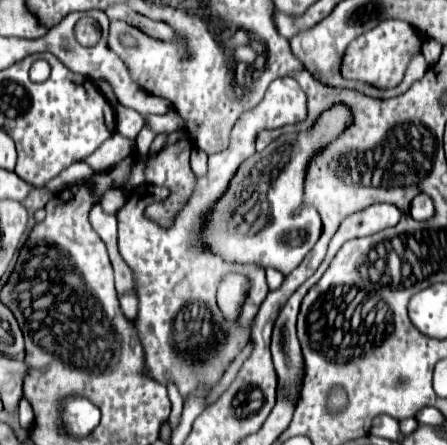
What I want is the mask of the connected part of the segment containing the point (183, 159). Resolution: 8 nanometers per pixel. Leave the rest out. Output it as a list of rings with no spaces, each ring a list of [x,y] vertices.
[[[172,144],[164,148],[156,158],[146,160],[144,178],[150,184],[166,186],[176,196],[176,208],[184,204],[194,186],[194,174],[190,170],[190,144]]]

